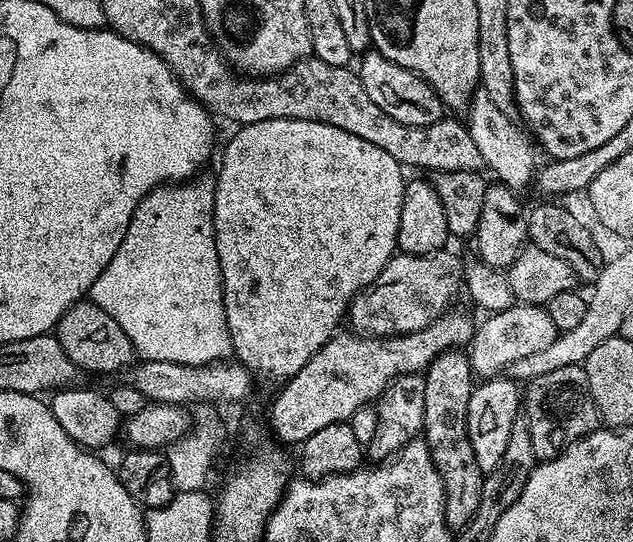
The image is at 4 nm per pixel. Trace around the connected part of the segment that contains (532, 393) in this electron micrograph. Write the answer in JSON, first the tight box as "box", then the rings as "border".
{"box":[522,365,601,460],"border":[[[583,365],[558,368],[527,383],[522,390],[522,416],[528,422],[530,441],[540,460],[557,458],[567,446],[574,445],[601,425]]]}

